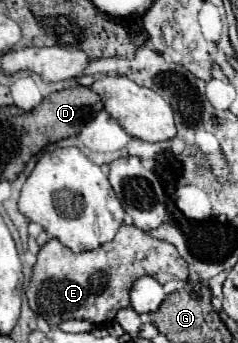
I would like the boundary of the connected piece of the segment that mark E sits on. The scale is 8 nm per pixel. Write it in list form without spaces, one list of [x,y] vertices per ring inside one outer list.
[[[123,225],[115,239],[107,243],[107,249],[97,247],[83,253],[73,253],[57,239],[49,239],[37,255],[33,277],[27,287],[27,297],[35,315],[47,319],[49,325],[77,319],[103,327],[115,319],[119,309],[131,305],[131,285],[141,275],[159,277],[161,283],[187,281],[189,269],[175,245],[155,239],[135,225]]]

